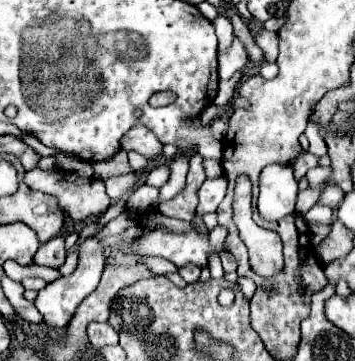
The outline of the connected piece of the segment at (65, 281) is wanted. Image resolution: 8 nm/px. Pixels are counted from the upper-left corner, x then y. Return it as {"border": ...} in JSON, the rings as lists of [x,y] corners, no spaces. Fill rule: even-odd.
{"border":[[[91,236],[91,238],[83,240],[83,242],[79,242],[79,264],[77,264],[75,272],[71,276],[57,278],[55,282],[51,282],[43,290],[39,290],[35,306],[41,312],[43,322],[47,326],[65,328],[69,324],[71,316],[75,314],[75,308],[81,304],[81,300],[87,298],[99,286],[99,280],[101,280],[101,274],[103,274],[103,264],[105,264],[103,250],[105,250],[105,242],[101,238],[97,238],[97,236]]]}

